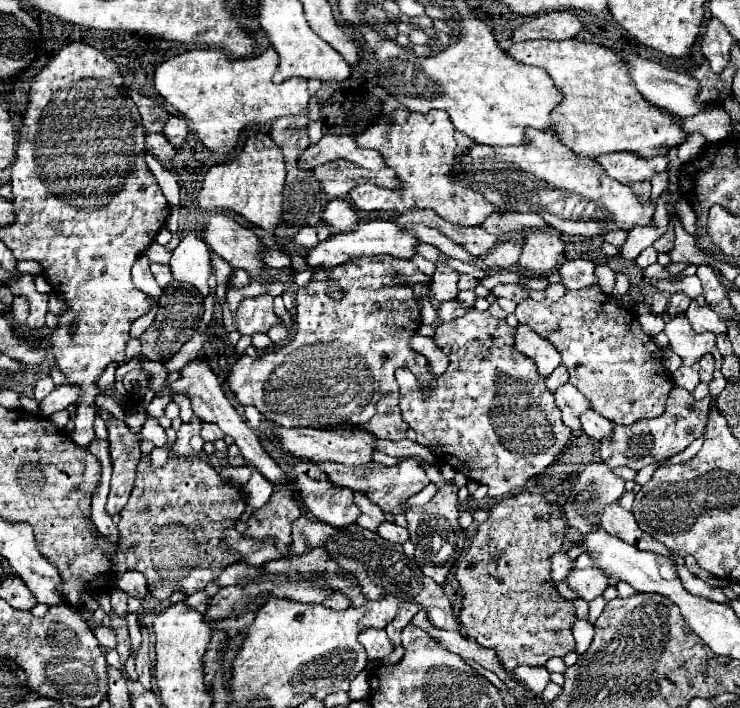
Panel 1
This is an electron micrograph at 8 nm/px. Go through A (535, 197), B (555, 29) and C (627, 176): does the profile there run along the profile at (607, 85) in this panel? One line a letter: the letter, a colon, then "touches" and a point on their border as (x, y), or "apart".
A: touches (570, 148)
B: touches (545, 38)
C: touches (632, 153)

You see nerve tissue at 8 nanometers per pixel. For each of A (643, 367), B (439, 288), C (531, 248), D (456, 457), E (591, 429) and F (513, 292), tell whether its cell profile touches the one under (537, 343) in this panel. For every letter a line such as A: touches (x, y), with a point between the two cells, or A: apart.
A: touches (543, 338)
B: apart
C: apart
D: touches (526, 355)
E: apart
F: apart

